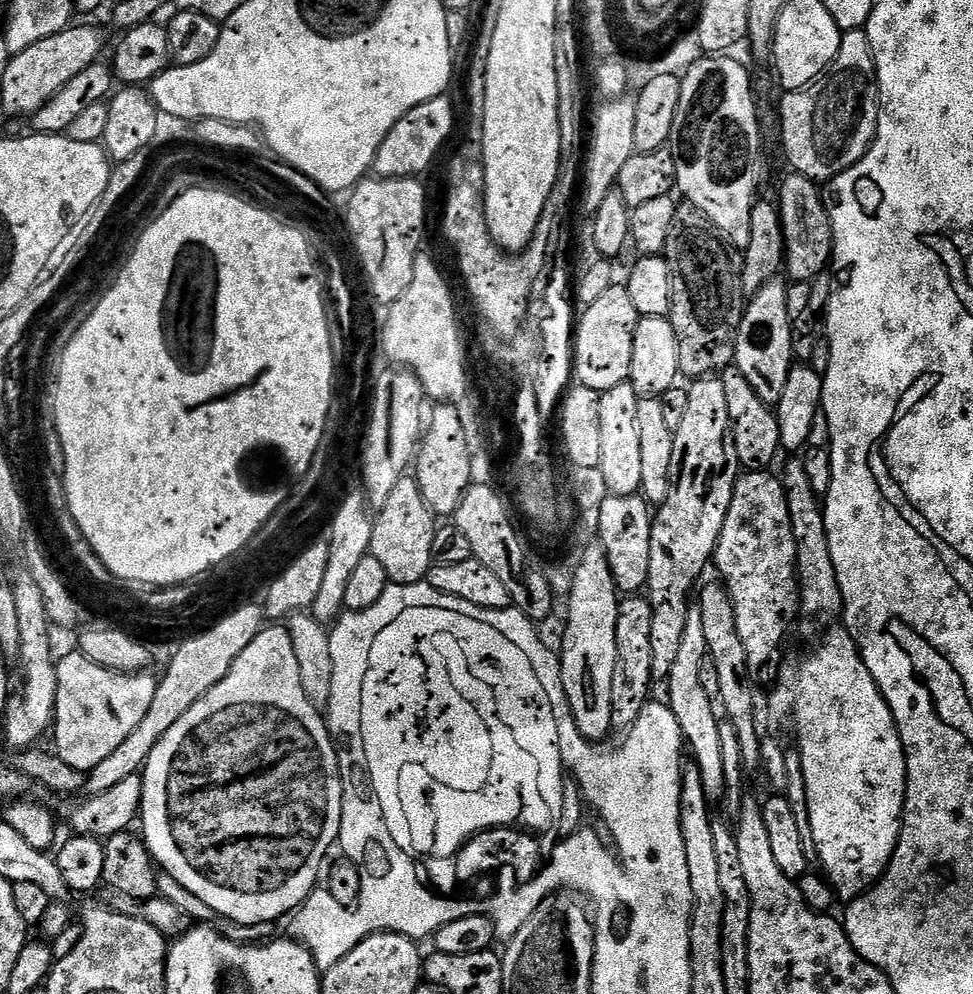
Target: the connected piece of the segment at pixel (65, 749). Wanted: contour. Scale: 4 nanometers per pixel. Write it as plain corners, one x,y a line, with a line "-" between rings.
73,650
69,656
61,655
56,673
58,698
54,751
71,768
87,774
98,766
98,762
106,762
106,758
110,758
110,754
114,754
114,750
118,750
138,730
152,708
158,684
148,674
112,672
98,666
79,650

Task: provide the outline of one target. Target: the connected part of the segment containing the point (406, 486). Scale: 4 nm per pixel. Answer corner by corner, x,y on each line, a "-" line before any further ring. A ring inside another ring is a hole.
404,475
394,487
394,490
391,491
386,504
375,515
372,525
372,551
370,555
378,558
378,563
385,568
391,583
419,584
427,577
429,570
434,566
431,550
433,549
437,529
437,517
433,516
430,506
426,506
426,498
422,498
418,482
411,475

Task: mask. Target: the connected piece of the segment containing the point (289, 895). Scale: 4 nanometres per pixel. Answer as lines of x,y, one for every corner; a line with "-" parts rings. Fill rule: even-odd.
268,626
260,631
230,666
226,678
218,681
201,700
189,703
186,714
182,714
178,722
174,722
174,726
165,730
164,737
152,747
148,763
142,769
142,775
144,793
139,819
142,824
144,820
142,839
148,846
148,853
167,875
186,886
186,890
190,890
194,898
210,906
210,910
214,910
217,917
225,916
236,924
268,924
279,916
287,917
295,913
317,887
316,879
320,876
320,867
323,866
328,851
334,848
340,838
344,791
340,777
338,748
332,733
328,731
321,709
315,708
302,690
298,658
294,654
287,627
284,626

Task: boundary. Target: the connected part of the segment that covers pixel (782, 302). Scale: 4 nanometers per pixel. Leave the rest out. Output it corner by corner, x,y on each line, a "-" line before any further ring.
777,278
769,280
763,287
757,289
755,294
747,301
747,308
744,309
744,317
741,320
741,328
738,330
736,356
734,366
754,386
754,394
762,398
770,406
780,403
782,390
786,390
786,378
794,367
794,357
792,352
792,339
794,337
794,322
788,313
786,298
788,297
789,285
783,284
783,279

